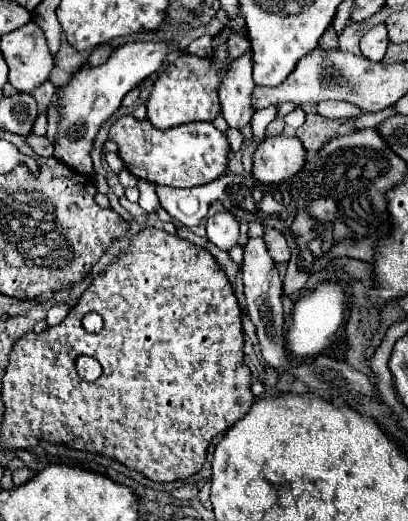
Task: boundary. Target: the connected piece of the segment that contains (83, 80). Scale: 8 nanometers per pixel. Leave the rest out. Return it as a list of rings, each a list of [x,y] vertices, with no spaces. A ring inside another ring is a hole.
[[[137,41],[137,43],[127,43],[119,49],[113,51],[113,55],[97,67],[91,67],[85,63],[79,71],[71,75],[71,79],[59,87],[59,103],[57,103],[57,113],[59,113],[59,129],[55,133],[55,153],[53,157],[65,163],[69,169],[79,171],[81,175],[93,175],[93,163],[91,163],[91,151],[93,151],[93,141],[95,135],[99,133],[101,125],[119,109],[123,97],[137,87],[145,77],[155,73],[163,59],[179,49],[175,43],[149,43],[149,41]]]

